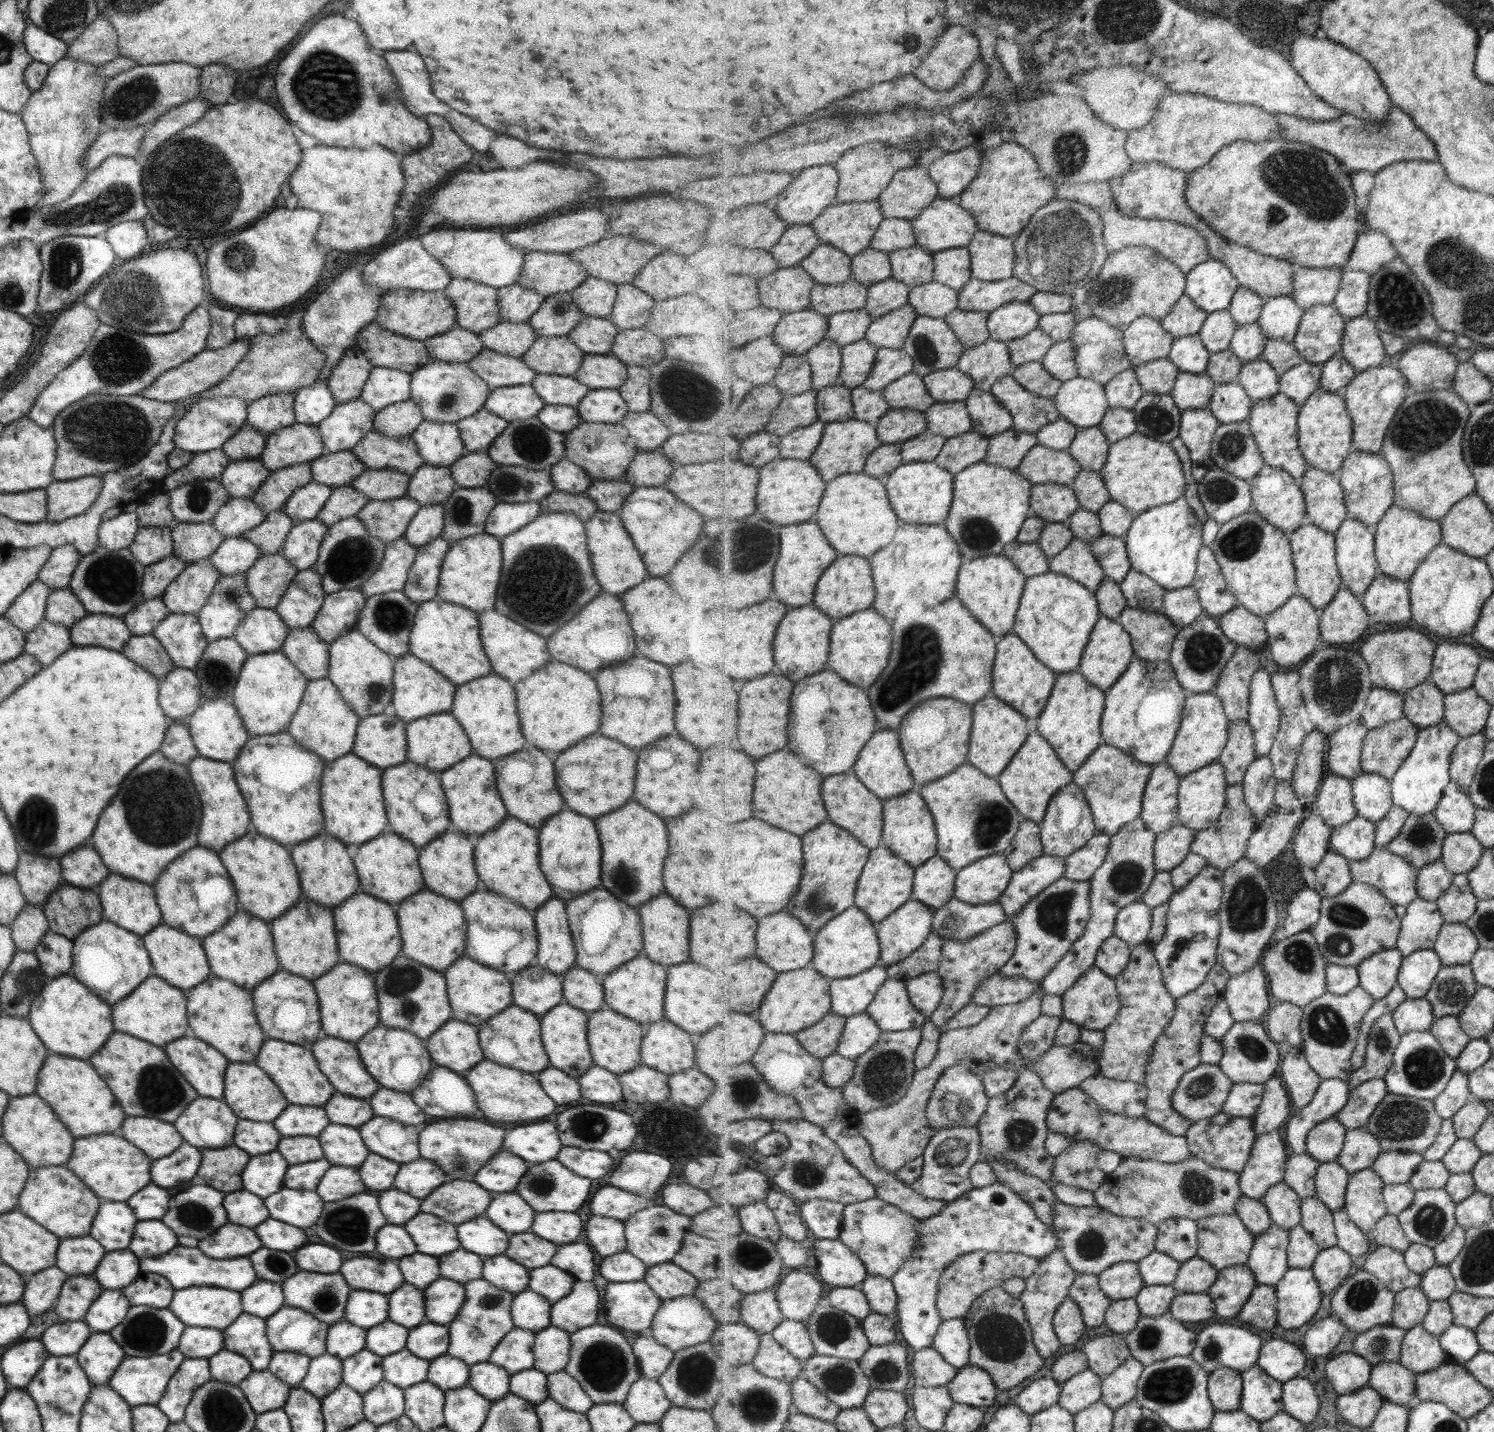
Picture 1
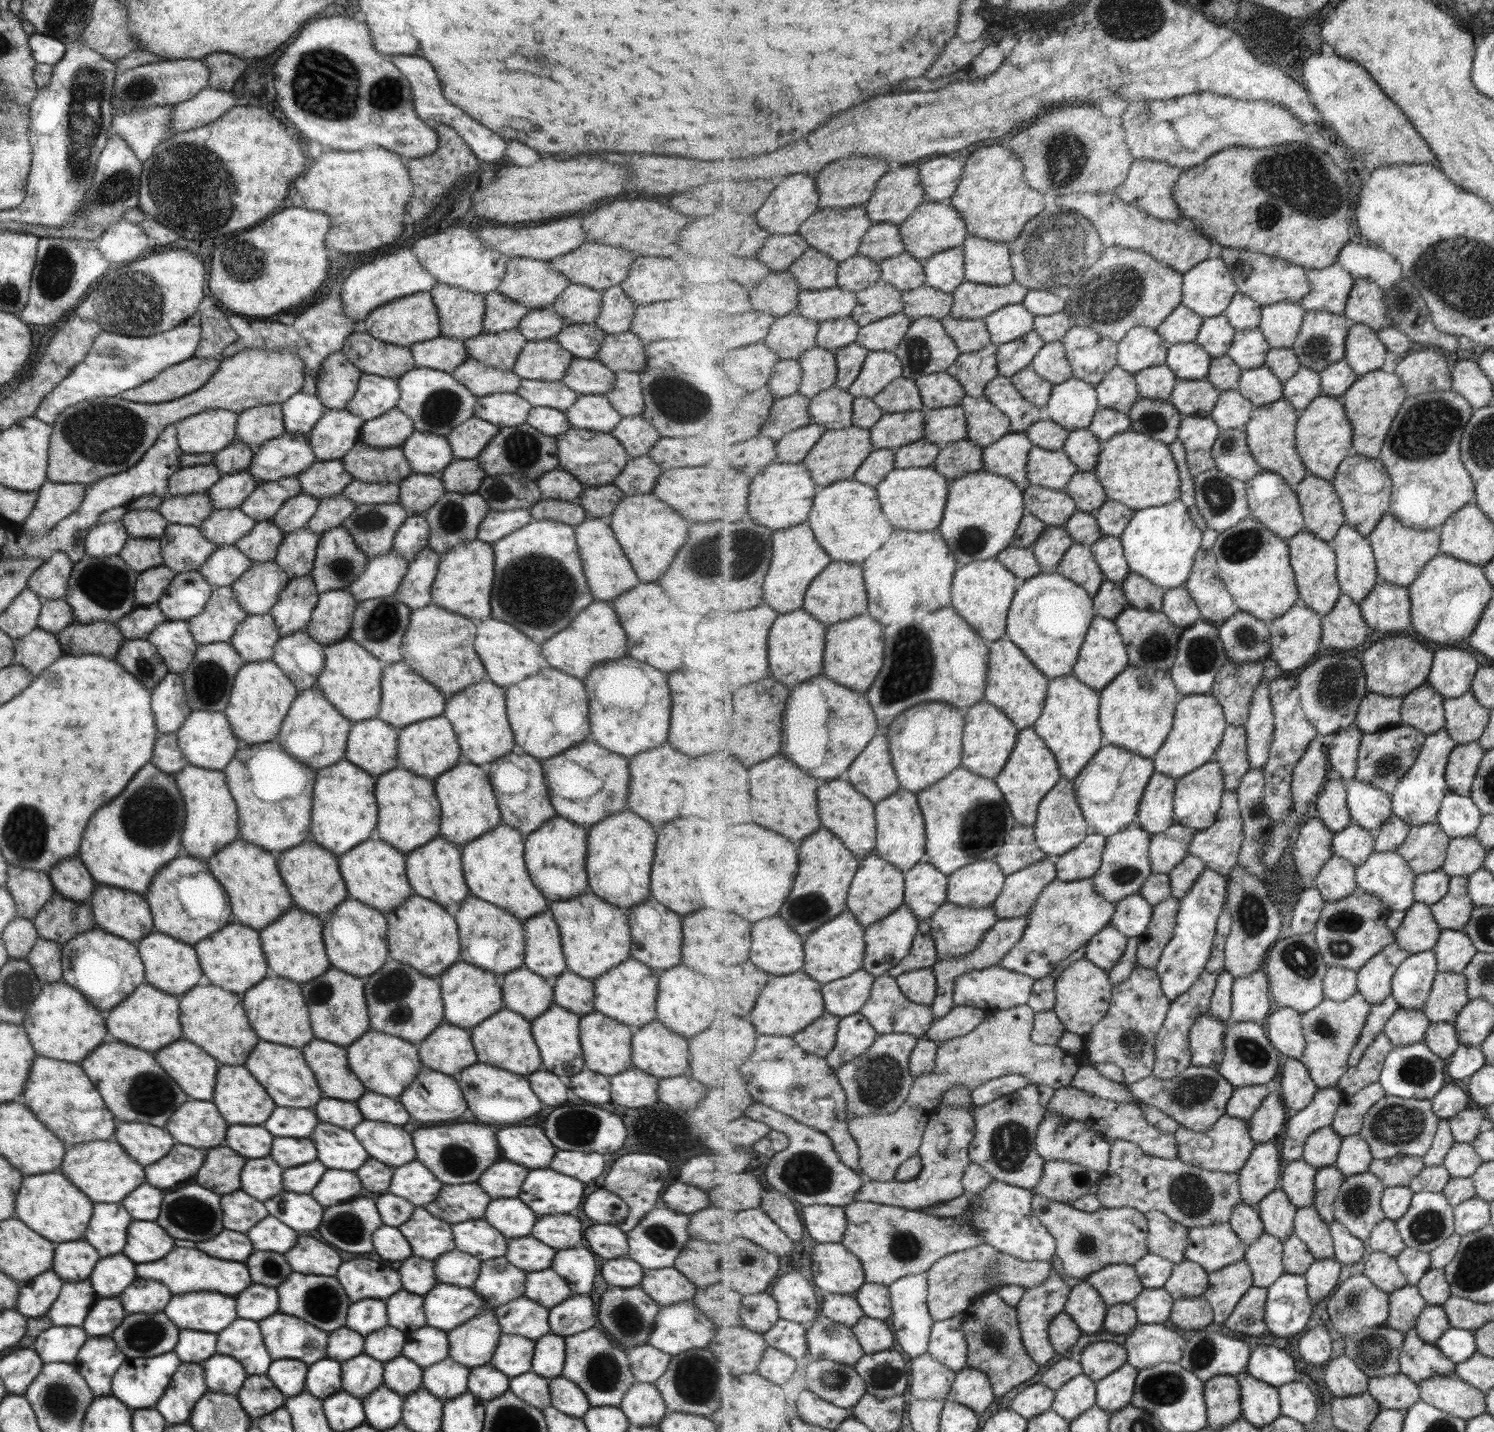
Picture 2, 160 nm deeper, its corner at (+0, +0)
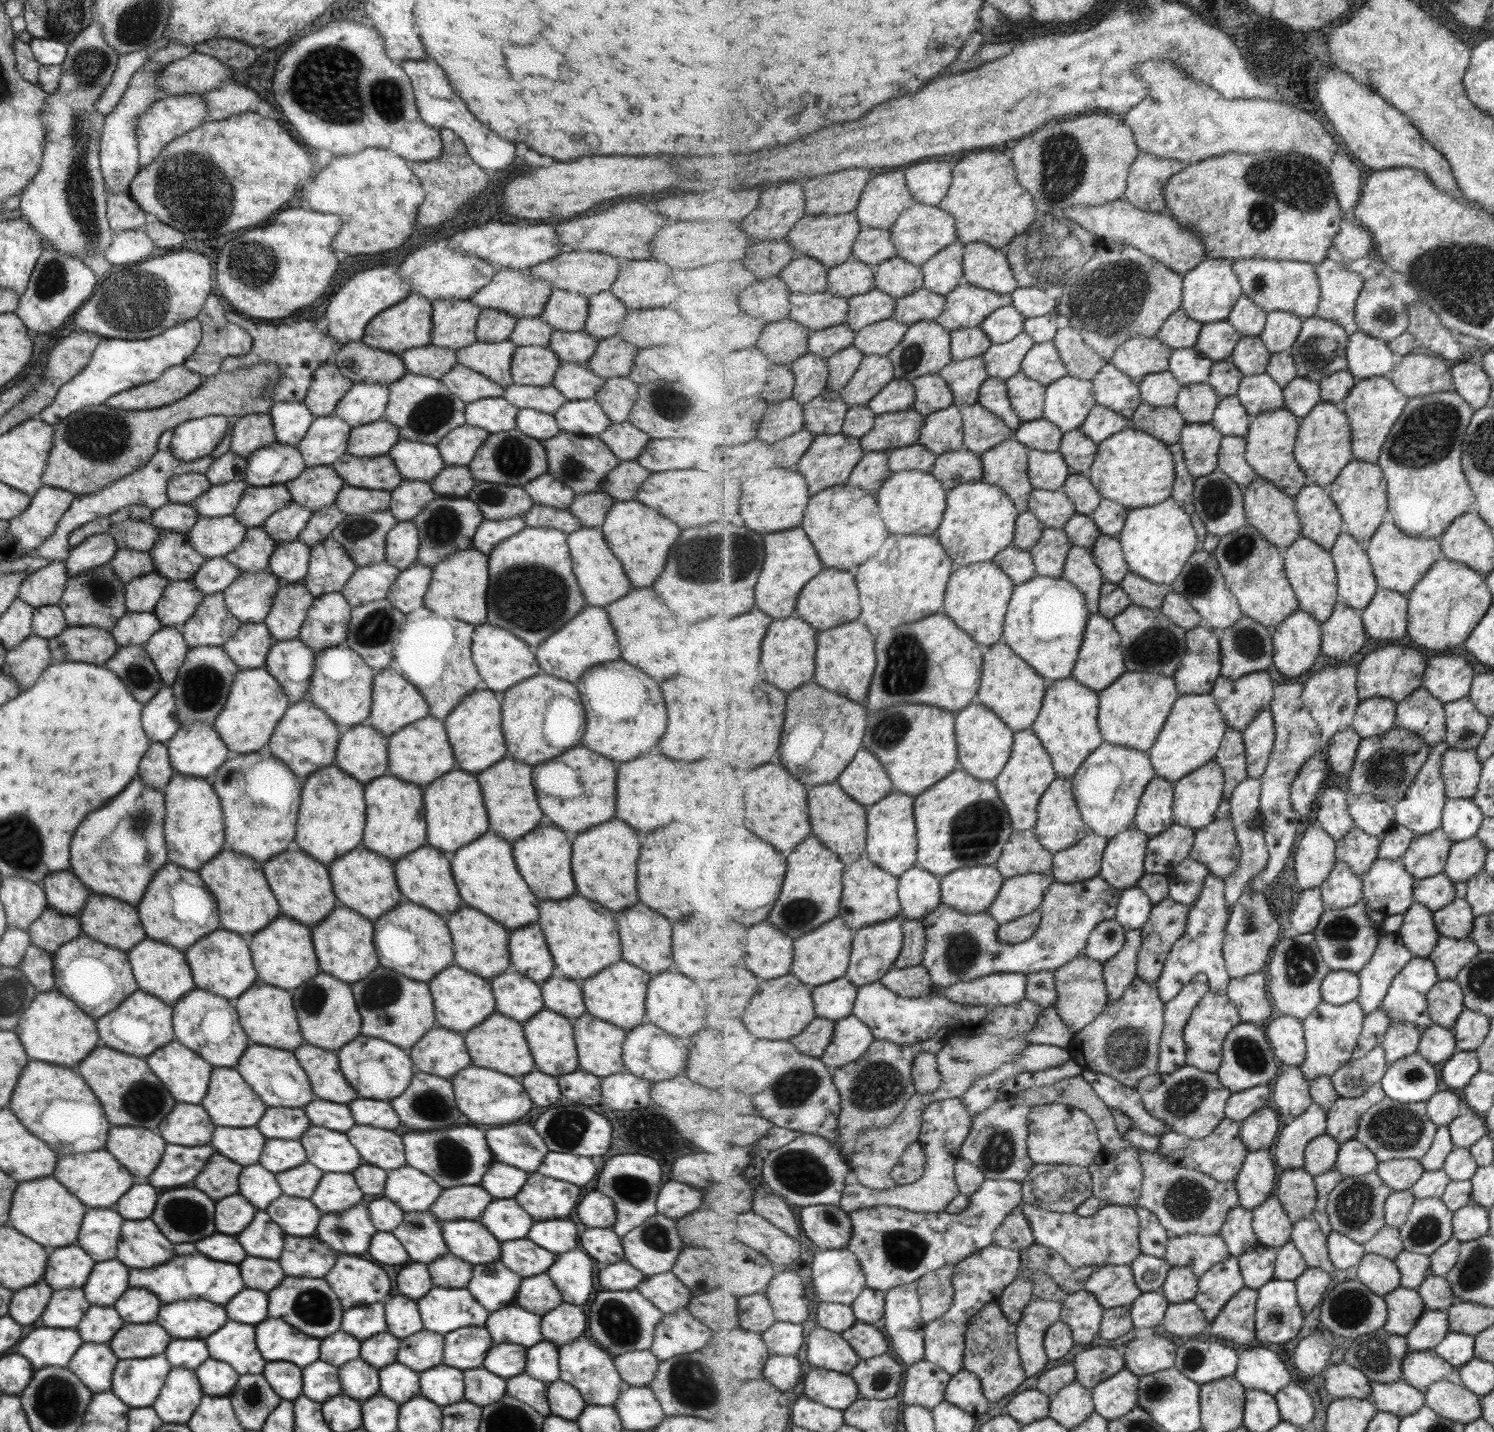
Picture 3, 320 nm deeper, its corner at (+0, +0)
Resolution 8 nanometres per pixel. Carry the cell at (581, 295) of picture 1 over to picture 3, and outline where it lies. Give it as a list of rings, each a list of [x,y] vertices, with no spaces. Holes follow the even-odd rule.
[[[553,289],[539,317],[553,331],[579,332],[584,330],[587,309],[587,296],[568,290]]]

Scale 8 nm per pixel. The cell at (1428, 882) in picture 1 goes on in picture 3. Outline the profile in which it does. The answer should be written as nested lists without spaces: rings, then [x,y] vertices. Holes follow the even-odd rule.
[[[1445,873],[1415,881],[1414,898],[1434,912],[1456,901],[1458,890],[1455,882]]]

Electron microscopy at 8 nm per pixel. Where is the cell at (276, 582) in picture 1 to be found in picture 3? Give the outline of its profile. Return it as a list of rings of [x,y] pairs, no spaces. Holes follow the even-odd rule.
[[[239,571],[239,576],[223,590],[223,601],[227,611],[240,623],[264,622],[281,585],[268,571]]]

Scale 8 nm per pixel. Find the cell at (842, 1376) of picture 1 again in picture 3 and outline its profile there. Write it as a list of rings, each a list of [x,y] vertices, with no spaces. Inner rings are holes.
[[[816,1367],[806,1375],[803,1394],[837,1410],[847,1410],[861,1398],[858,1382],[850,1374]]]

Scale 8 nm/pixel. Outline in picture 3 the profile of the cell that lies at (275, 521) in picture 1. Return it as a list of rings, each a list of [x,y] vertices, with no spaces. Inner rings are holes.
[[[262,527],[246,528],[239,546],[224,557],[231,566],[243,573],[255,573],[268,570],[268,560],[277,543]]]

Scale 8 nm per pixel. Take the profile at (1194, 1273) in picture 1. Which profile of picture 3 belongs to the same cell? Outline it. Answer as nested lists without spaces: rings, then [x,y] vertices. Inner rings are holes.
[[[1173,1266],[1160,1292],[1170,1303],[1193,1301],[1198,1296],[1200,1277],[1188,1266]]]

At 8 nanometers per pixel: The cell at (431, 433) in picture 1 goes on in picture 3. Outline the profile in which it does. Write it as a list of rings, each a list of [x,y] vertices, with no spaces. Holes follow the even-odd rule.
[[[399,438],[386,455],[393,461],[399,476],[407,480],[428,483],[445,466],[436,445],[404,438]]]

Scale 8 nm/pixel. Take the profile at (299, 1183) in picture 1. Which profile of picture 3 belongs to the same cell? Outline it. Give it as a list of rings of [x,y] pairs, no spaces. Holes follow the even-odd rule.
[[[305,1161],[295,1168],[274,1174],[281,1195],[308,1200],[322,1176],[322,1172]]]

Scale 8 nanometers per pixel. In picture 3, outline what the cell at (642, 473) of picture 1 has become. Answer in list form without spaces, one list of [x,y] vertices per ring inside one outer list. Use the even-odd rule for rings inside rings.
[[[620,461],[605,475],[600,490],[607,493],[614,501],[631,501],[649,475],[650,472],[639,466],[636,461]]]

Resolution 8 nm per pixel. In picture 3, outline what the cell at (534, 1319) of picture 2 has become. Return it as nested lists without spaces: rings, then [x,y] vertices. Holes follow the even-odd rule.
[[[515,1304],[488,1313],[484,1322],[485,1330],[489,1333],[491,1345],[510,1343],[526,1350],[542,1340],[540,1317],[531,1314]]]

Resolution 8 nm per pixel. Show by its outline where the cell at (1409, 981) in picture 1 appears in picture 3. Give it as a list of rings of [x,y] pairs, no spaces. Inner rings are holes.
[[[1414,956],[1413,960],[1410,960],[1410,964],[1394,978],[1382,1004],[1382,1009],[1389,1015],[1392,1021],[1414,1022],[1421,1026],[1423,1033],[1425,1029],[1434,1024],[1429,1011],[1428,994],[1439,981],[1440,978],[1438,977],[1435,963],[1429,957],[1421,958]]]

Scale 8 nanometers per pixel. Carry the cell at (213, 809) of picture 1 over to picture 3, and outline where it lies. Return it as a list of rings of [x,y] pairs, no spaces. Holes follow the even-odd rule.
[[[179,773],[173,774],[162,791],[165,809],[163,838],[167,860],[181,868],[197,872],[203,864],[225,848],[219,799],[208,778],[181,776]]]

